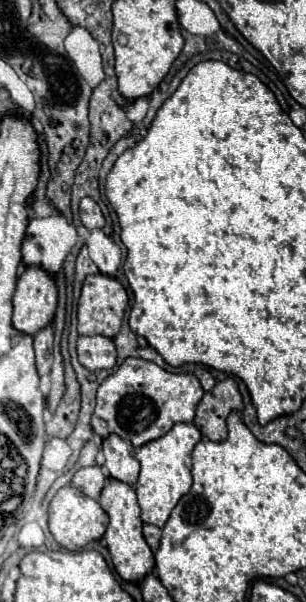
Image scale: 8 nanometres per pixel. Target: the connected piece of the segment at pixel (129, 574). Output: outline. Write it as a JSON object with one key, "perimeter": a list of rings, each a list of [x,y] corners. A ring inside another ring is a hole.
{"perimeter":[[[108,479],[98,503],[102,505],[102,509],[108,513],[110,523],[108,529],[104,533],[112,563],[116,573],[130,583],[142,583],[146,575],[150,575],[154,571],[154,555],[148,547],[148,543],[142,537],[142,519],[140,519],[140,507],[136,501],[136,493],[132,489],[132,485],[126,485],[122,481],[116,479]]]}

